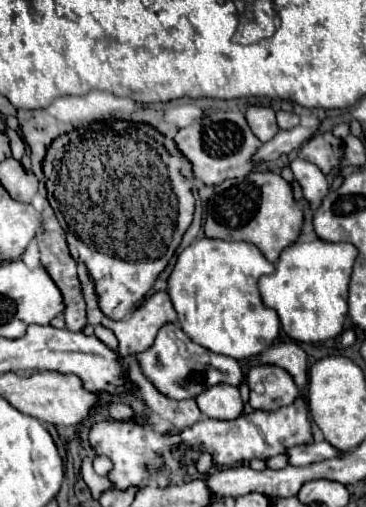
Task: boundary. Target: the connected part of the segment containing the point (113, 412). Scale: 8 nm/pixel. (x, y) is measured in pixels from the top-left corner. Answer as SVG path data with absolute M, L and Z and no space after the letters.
M122 403L108 405L108 411L110 411L110 417L116 419L116 421L128 421L128 419L136 417L136 411L132 407L128 407L128 405L122 405Z

